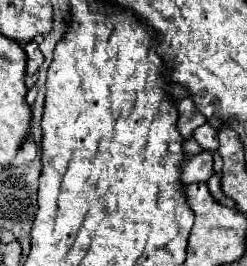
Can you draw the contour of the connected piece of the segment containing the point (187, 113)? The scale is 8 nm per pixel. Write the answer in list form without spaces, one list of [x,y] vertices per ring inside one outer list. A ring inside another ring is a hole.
[[[186,97],[186,99],[182,99],[182,101],[178,103],[178,113],[180,113],[178,129],[180,129],[180,133],[182,133],[184,139],[192,137],[194,129],[206,123],[206,117],[204,117],[200,111],[196,111],[192,97]]]

